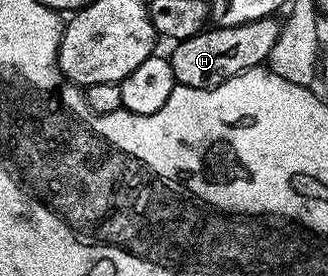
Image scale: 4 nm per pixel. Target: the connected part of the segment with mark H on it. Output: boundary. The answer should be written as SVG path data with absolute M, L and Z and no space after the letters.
M265 16L231 28L211 27L192 38L179 40L168 52L172 74L178 84L189 88L215 88L245 68L257 68L267 63L269 52L276 44L283 25L274 16Z

